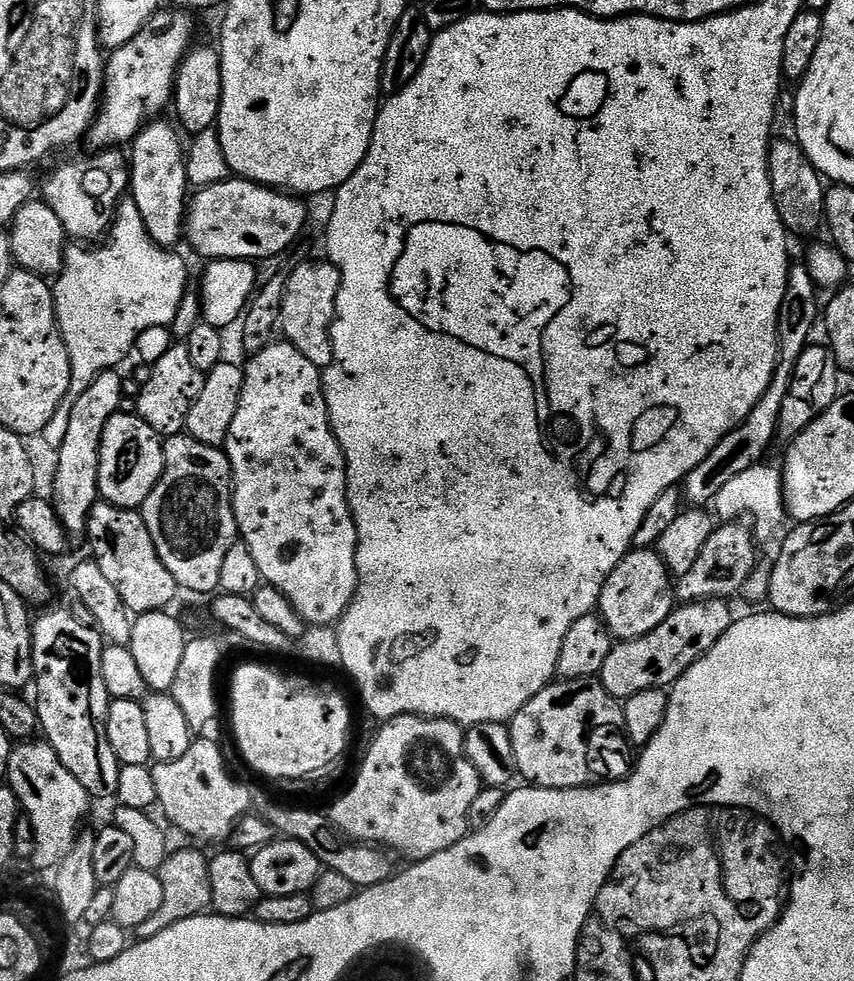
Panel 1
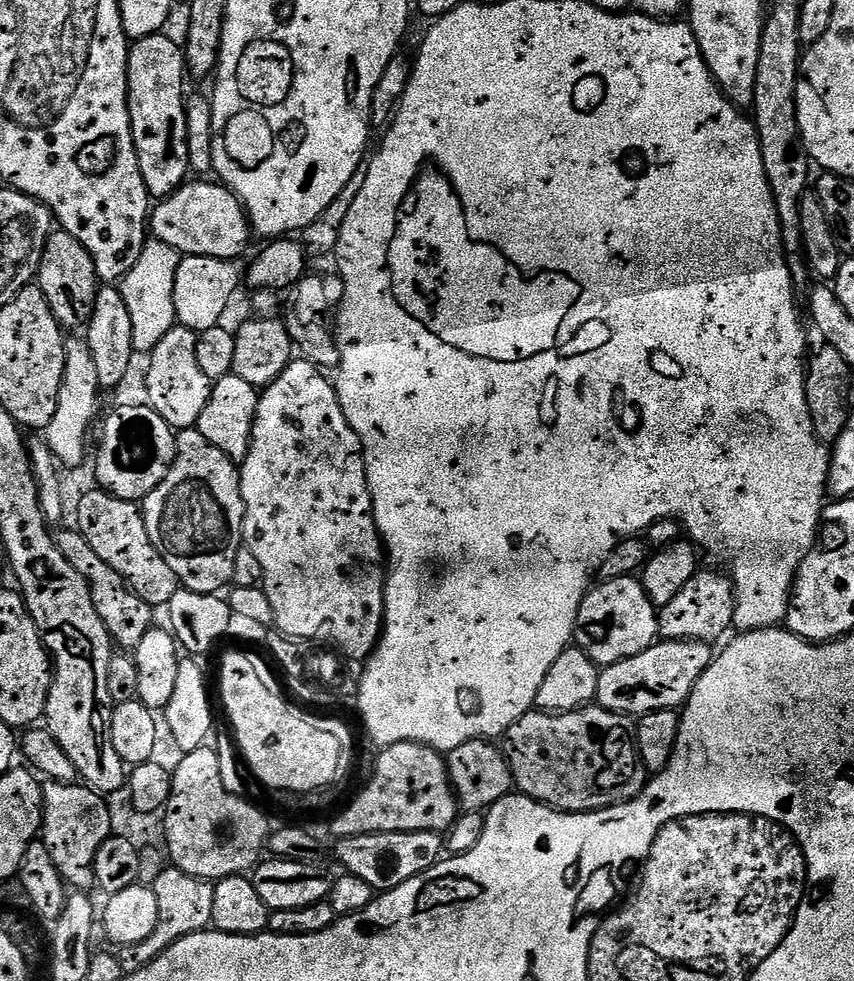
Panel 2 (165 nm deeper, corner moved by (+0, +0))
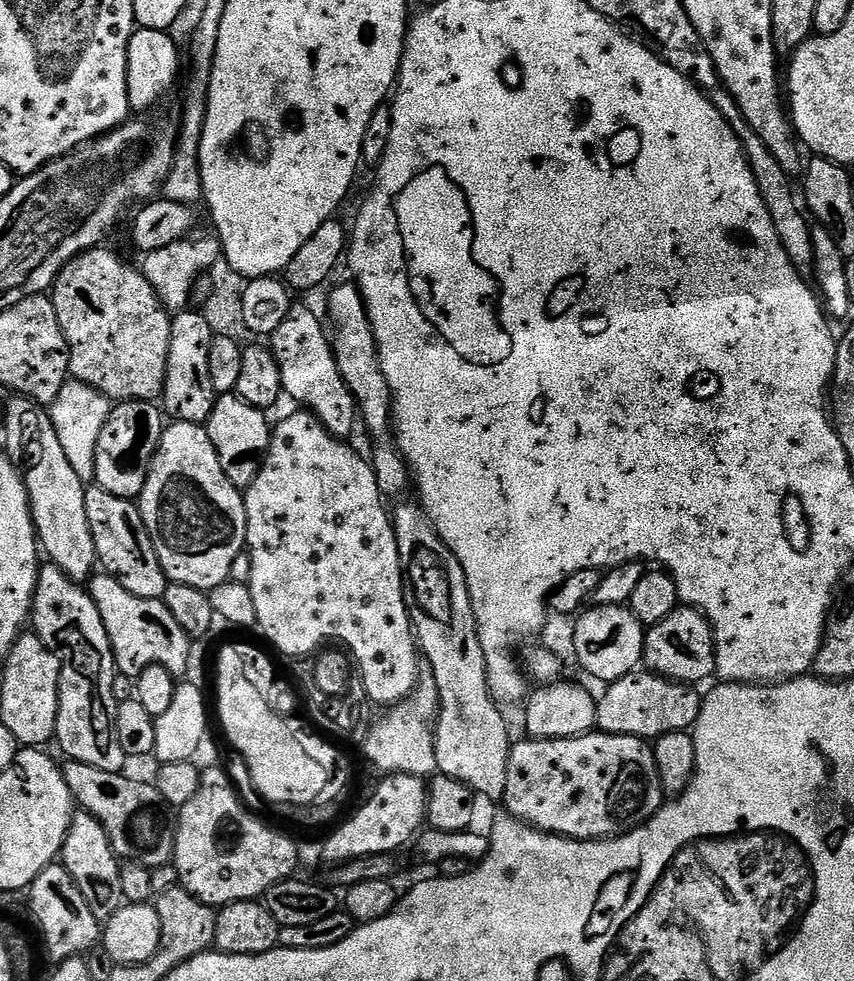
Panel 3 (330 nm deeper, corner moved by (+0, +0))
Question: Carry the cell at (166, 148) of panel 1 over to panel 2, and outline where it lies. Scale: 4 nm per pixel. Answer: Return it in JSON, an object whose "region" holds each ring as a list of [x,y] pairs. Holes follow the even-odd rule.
{"region":[[[163,34],[135,41],[128,50],[128,109],[138,166],[149,197],[177,192],[189,179],[187,110],[185,108],[183,47]]]}

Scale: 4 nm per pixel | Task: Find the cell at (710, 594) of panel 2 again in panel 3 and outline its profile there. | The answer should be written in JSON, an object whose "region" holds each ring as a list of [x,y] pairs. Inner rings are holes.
{"region":[[[678,606],[662,622],[651,625],[644,633],[643,667],[647,671],[655,672],[657,676],[665,676],[667,680],[674,680],[678,684],[700,686],[703,680],[716,676],[716,639],[712,633],[710,622],[696,608]]]}

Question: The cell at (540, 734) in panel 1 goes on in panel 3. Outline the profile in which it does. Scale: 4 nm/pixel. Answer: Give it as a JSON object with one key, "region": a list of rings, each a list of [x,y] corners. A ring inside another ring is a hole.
{"region":[[[593,730],[585,736],[574,738],[558,738],[557,740],[538,740],[535,738],[523,738],[512,748],[512,753],[507,753],[506,782],[504,783],[503,807],[506,806],[507,815],[515,816],[518,820],[540,829],[542,832],[552,832],[555,836],[569,836],[571,840],[607,840],[614,836],[623,836],[625,832],[631,832],[645,824],[651,816],[666,802],[666,793],[662,786],[662,778],[658,774],[658,762],[652,753],[653,745],[646,740],[639,740],[637,736],[623,736],[622,734],[610,734]]]}

